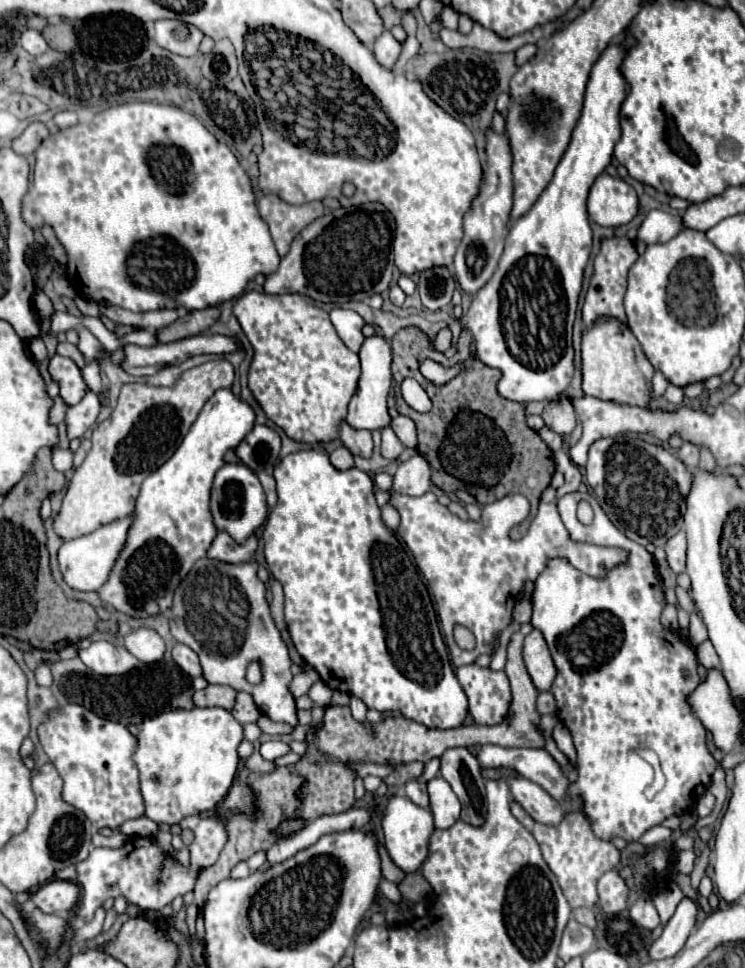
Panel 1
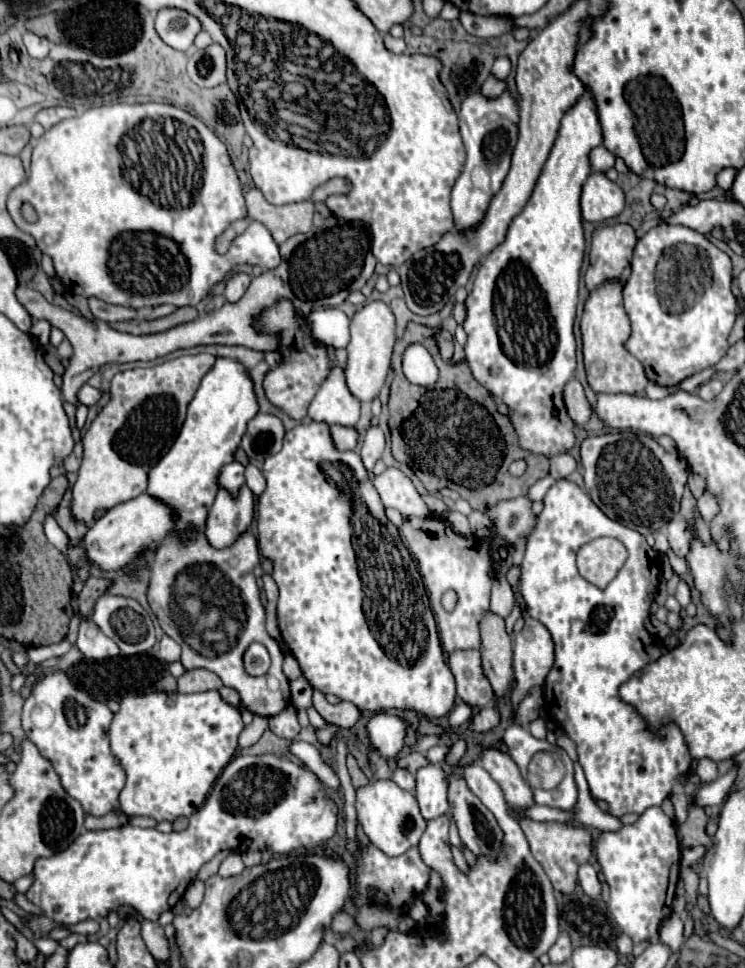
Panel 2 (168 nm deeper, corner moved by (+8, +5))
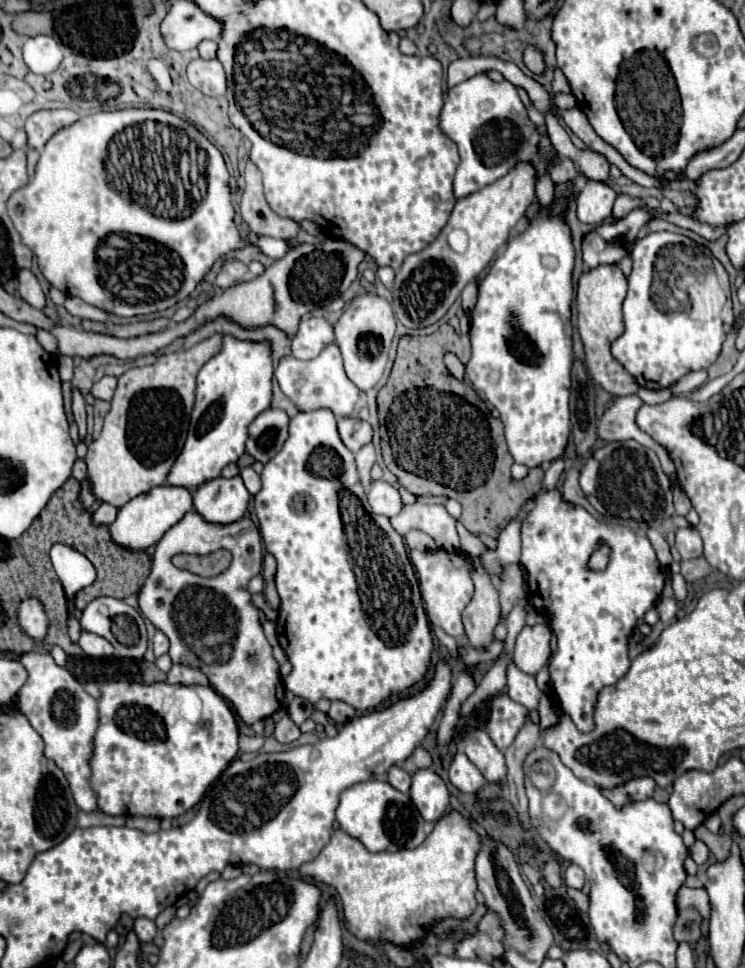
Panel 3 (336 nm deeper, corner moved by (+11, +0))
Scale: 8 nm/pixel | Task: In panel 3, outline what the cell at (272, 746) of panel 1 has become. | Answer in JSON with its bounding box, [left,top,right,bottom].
[336,780,434,852]

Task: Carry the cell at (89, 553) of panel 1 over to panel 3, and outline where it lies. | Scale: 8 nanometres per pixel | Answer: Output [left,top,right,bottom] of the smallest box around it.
[110,484,192,550]

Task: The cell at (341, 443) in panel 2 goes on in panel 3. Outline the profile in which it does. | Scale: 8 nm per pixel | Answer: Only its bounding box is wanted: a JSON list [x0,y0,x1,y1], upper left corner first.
[338,418,372,452]

